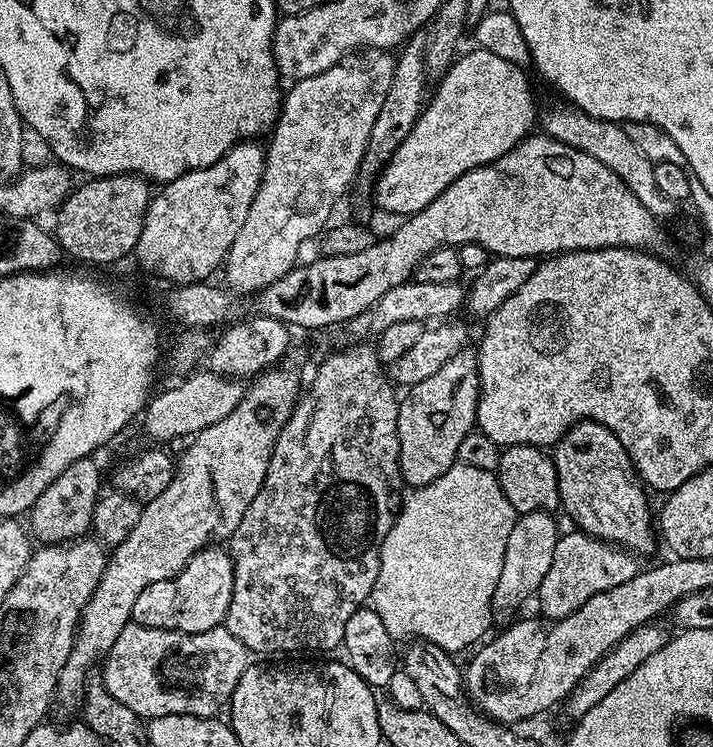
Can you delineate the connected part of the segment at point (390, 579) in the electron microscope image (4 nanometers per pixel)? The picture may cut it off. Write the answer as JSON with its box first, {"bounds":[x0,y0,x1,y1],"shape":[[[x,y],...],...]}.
{"bounds":[370,462,517,654],"shape":[[[459,462],[446,470],[442,478],[409,491],[396,513],[390,534],[386,534],[386,542],[382,542],[380,569],[370,597],[370,606],[393,638],[408,636],[425,640],[449,654],[479,645],[489,635],[488,627],[494,617],[494,590],[498,586],[498,574],[502,574],[506,542],[517,515],[514,506],[506,502],[506,494],[502,494],[496,472],[474,470],[474,466]]]}

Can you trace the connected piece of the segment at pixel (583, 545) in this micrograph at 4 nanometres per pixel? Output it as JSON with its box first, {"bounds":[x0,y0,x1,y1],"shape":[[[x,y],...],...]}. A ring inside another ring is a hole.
{"bounds":[538,530,638,621],"shape":[[[572,530],[572,533],[561,535],[554,546],[554,562],[550,562],[550,570],[546,578],[542,578],[538,599],[540,599],[541,617],[549,621],[561,620],[578,606],[590,602],[594,594],[602,594],[614,586],[622,586],[630,582],[638,571],[637,557],[633,553],[615,545],[606,544],[589,536],[586,532]]]}

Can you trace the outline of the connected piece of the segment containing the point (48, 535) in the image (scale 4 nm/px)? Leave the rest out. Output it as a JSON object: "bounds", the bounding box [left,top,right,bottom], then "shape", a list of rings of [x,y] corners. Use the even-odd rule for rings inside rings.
{"bounds":[28,457,102,546],"shape":[[[91,457],[76,459],[54,482],[46,486],[46,490],[32,504],[28,512],[28,528],[39,543],[48,546],[69,543],[83,537],[91,529],[93,508],[102,490],[100,470],[94,461]]]}

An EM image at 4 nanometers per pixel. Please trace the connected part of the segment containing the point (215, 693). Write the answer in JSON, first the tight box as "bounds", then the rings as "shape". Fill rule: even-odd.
{"bounds":[102,622,250,718],"shape":[[[135,622],[128,624],[118,634],[114,646],[103,657],[102,671],[105,689],[138,717],[151,718],[162,714],[194,714],[216,716],[231,701],[238,678],[248,669],[250,653],[247,648],[223,626],[202,630],[202,634],[186,634],[147,628]]]}

